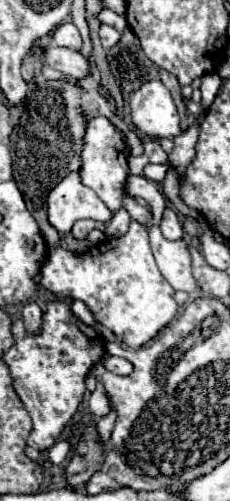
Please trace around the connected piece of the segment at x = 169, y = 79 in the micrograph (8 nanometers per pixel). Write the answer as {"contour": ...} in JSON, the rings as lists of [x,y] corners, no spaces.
{"contour":[[[126,28],[120,42],[108,50],[108,64],[114,78],[120,82],[124,94],[132,94],[152,78],[160,78],[172,94],[180,94],[180,84],[176,76],[170,72],[162,72],[146,58],[140,48],[140,40],[130,28]]]}

